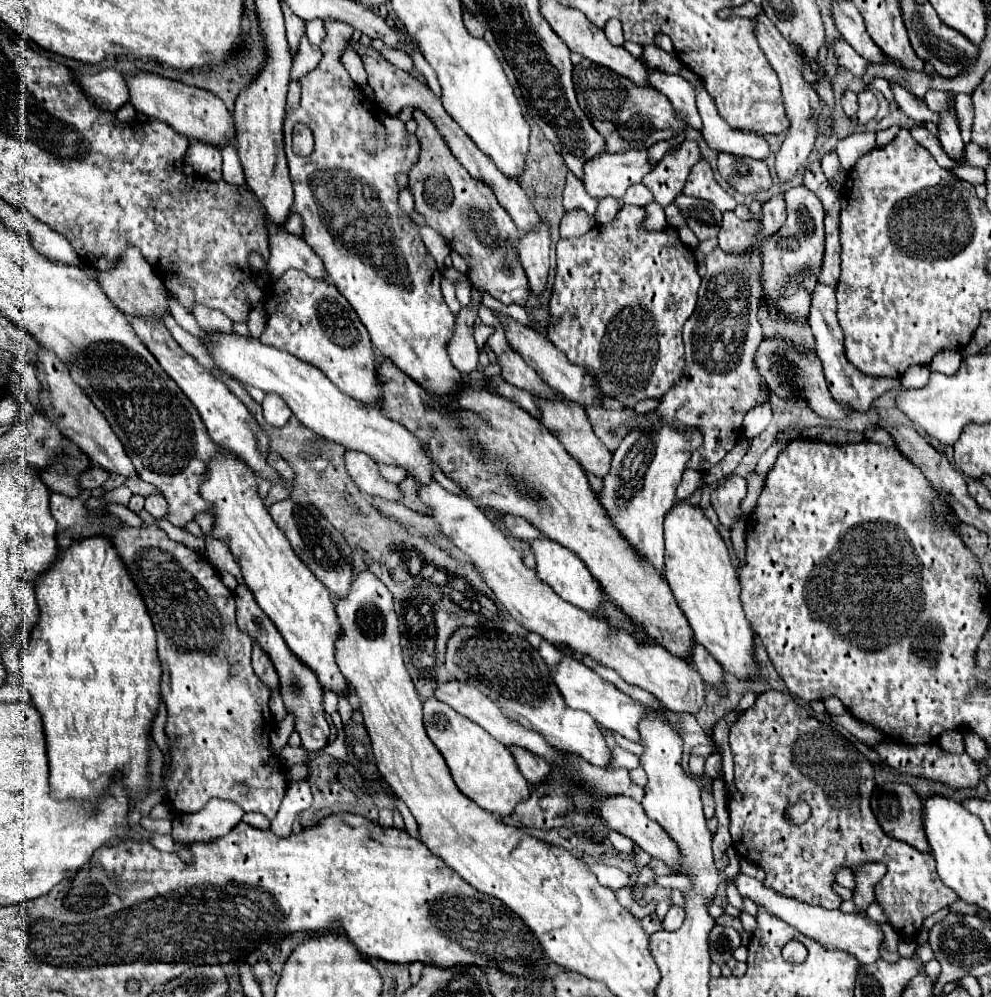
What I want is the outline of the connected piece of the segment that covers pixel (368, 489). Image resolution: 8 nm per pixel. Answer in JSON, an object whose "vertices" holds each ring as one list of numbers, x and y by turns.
{"vertices":[[347,451,345,465,347,465,351,479,357,483,357,487,363,493,377,495,377,497,383,497,389,501,399,501,403,497,397,483,389,483,381,477,377,463,371,457,357,453,357,451]]}

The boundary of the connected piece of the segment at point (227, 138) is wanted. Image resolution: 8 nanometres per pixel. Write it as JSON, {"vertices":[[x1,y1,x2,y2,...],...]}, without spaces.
{"vertices":[[153,73,131,75,131,77,127,77,127,85,129,85,129,93,131,93,131,105,139,113,165,121,177,133,187,135,189,141,195,139,195,141,211,143,219,149,233,143,233,139,235,139,233,113,225,107,225,103,217,95,213,95,205,89,199,89,199,87,185,85,181,81,171,81,161,75,153,75]]}

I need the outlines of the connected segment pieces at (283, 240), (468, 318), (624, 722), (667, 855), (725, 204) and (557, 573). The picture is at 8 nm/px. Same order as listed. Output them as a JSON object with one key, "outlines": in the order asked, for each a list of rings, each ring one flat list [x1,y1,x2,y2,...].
{"outlines":[[[269,223,269,247,271,257,267,265,267,275,271,281,277,281,287,269,301,269,313,279,327,281,323,261,319,261,319,255,307,245,303,237,295,237]],[[479,289,473,291,473,309,461,309,461,313,457,315,457,331,447,347,449,357,453,361,453,365,461,371,461,373,469,373,473,369,477,369,479,365,479,351,473,339,473,321,477,319,477,311,481,305,479,299]],[[565,655,559,665,551,667,551,675,553,675,553,679,555,679,555,683,557,683,563,699,565,699,565,703,571,709,587,711,601,727,605,727,609,731,615,731,615,733,623,735,629,741,635,741,635,743,641,741,637,725,639,725,641,717,645,715,645,707,643,705,639,705,629,695,619,691,613,683,607,683,605,679,601,679,593,669,585,667,579,659,575,659,571,655]],[[605,797,601,803,599,803,599,815,603,817,603,821,607,821,607,827,617,831,617,833,623,833,627,835,629,839,633,839,645,853,649,853,651,857,663,861,665,865,673,867,675,873,679,873,679,849,675,847,675,843,671,841,671,837,667,837,667,833,663,833,663,829,659,829,659,825,655,821,651,821,645,813,643,813,643,807,629,799,629,797]],[[701,159,699,163,693,165,693,169,687,177,687,183,683,187,683,193,691,195,691,197,705,199,705,201,713,203,723,213,733,211,737,207,737,201,727,191,723,191,721,185,715,181,713,171,705,159]],[[539,537,535,541,531,541,531,549,537,557,537,573,539,579,543,583,547,583,561,599,565,599,567,603,587,611,587,613,595,613,599,609,599,605,603,603,603,589,599,585,599,581,589,573,587,565,569,549,565,549,563,545,547,539,547,537]]]}

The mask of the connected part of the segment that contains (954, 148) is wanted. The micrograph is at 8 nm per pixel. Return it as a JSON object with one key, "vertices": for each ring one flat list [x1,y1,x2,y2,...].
{"vertices":[[950,93,950,108,941,113,941,123,939,123,939,141,943,151,955,159,955,161,963,161,963,153,965,153,965,143,961,139,959,127,957,127,957,117,954,102,954,94]]}

